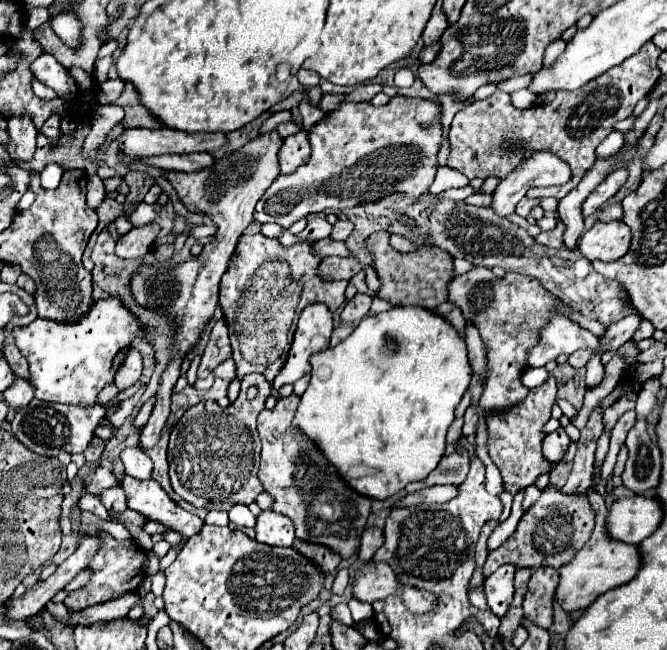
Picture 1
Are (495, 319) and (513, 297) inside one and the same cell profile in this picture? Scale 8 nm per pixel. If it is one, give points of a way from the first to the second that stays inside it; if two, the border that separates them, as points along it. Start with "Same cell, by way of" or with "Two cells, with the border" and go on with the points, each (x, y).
Same cell, by way of (510, 308)

